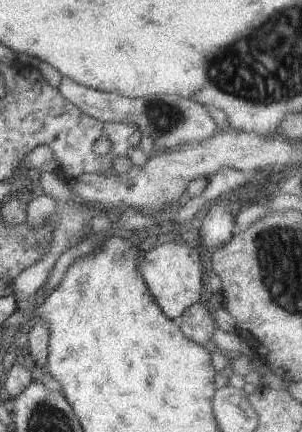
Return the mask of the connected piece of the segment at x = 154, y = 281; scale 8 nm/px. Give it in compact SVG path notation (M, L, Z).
M173 241L152 243L150 247L147 247L144 259L139 263L139 273L150 291L150 295L162 313L168 319L177 322L184 311L200 299L202 286L205 285L202 268L200 253L192 245L186 247L186 245L178 245Z

